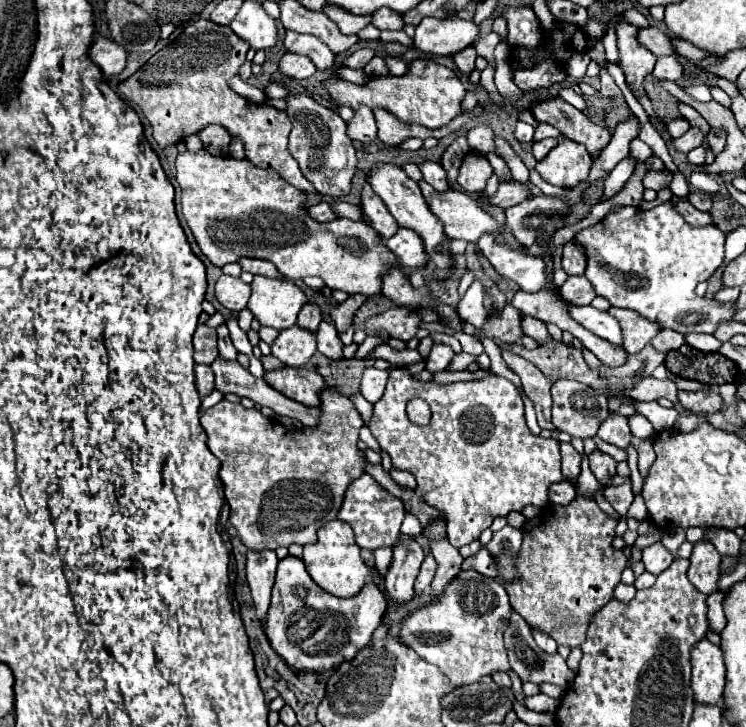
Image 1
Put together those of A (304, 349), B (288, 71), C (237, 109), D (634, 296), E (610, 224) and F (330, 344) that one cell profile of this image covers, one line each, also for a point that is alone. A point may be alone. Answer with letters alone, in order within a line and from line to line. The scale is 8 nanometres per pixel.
A
B
C
D E
F

